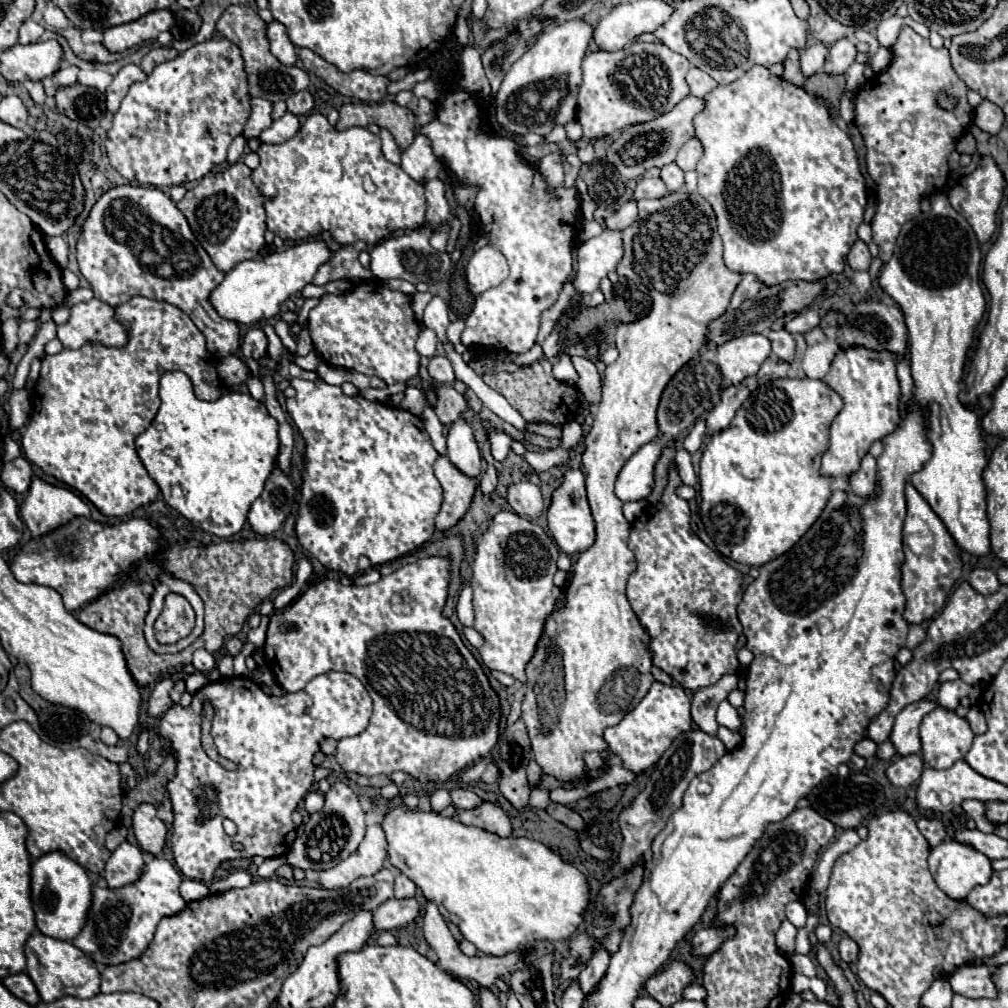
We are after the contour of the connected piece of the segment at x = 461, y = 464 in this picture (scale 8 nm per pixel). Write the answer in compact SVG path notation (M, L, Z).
M463 419L451 423L447 433L447 457L467 477L477 479L481 475L481 453L471 427Z

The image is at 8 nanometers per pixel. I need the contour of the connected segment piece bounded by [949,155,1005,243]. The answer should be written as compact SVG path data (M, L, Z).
M983 155L979 159L977 169L973 173L965 175L963 179L959 179L959 183L949 191L949 203L953 205L953 209L957 213L965 215L965 219L971 223L979 243L987 243L991 239L991 235L995 233L995 227L997 227L995 219L997 219L997 209L1003 199L1003 191L1005 191L1005 177L991 155Z

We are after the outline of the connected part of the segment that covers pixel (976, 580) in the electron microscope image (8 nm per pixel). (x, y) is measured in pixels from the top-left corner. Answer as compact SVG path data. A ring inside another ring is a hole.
M977 567L969 573L969 583L973 585L975 591L981 591L983 595L989 595L989 593L995 593L999 589L999 579L993 571L989 569L983 569L983 567Z

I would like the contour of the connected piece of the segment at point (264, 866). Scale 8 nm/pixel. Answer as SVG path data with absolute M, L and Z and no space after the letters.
M286 855L268 858L258 867L255 877L269 879L275 875L276 870L287 861Z

